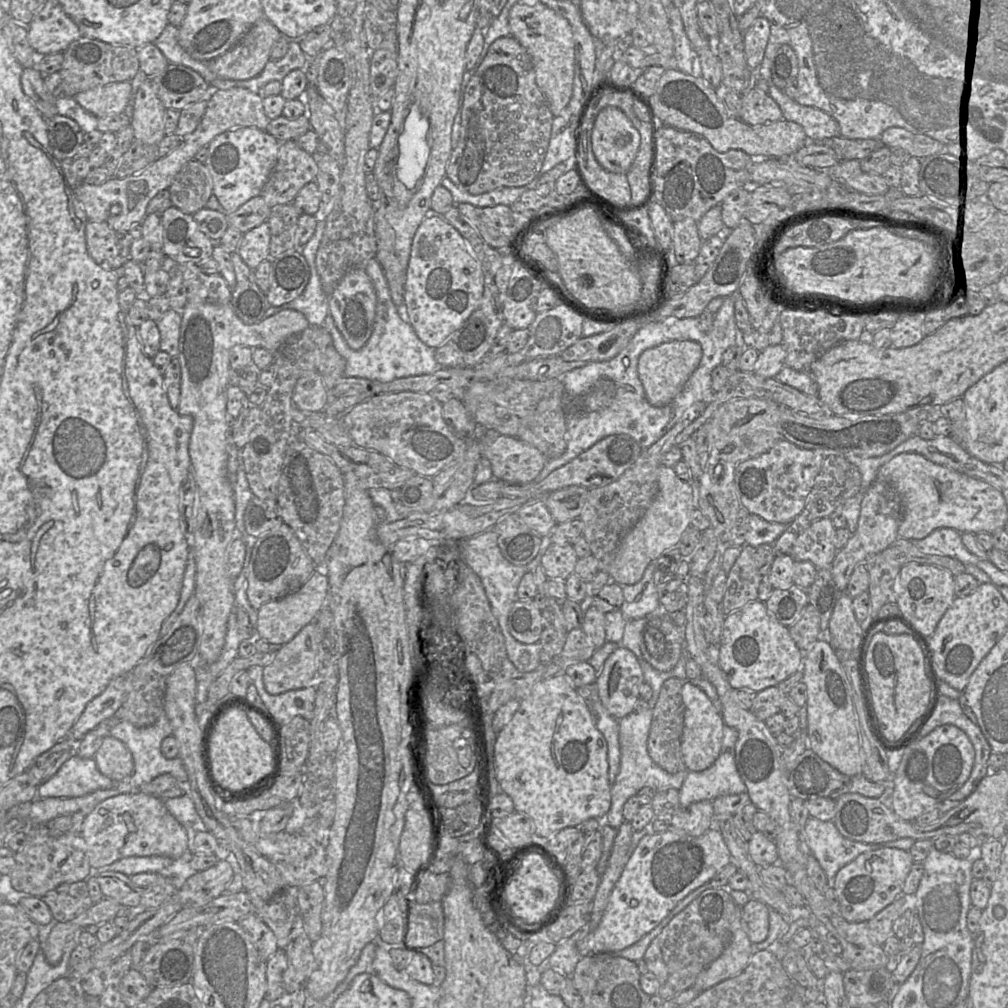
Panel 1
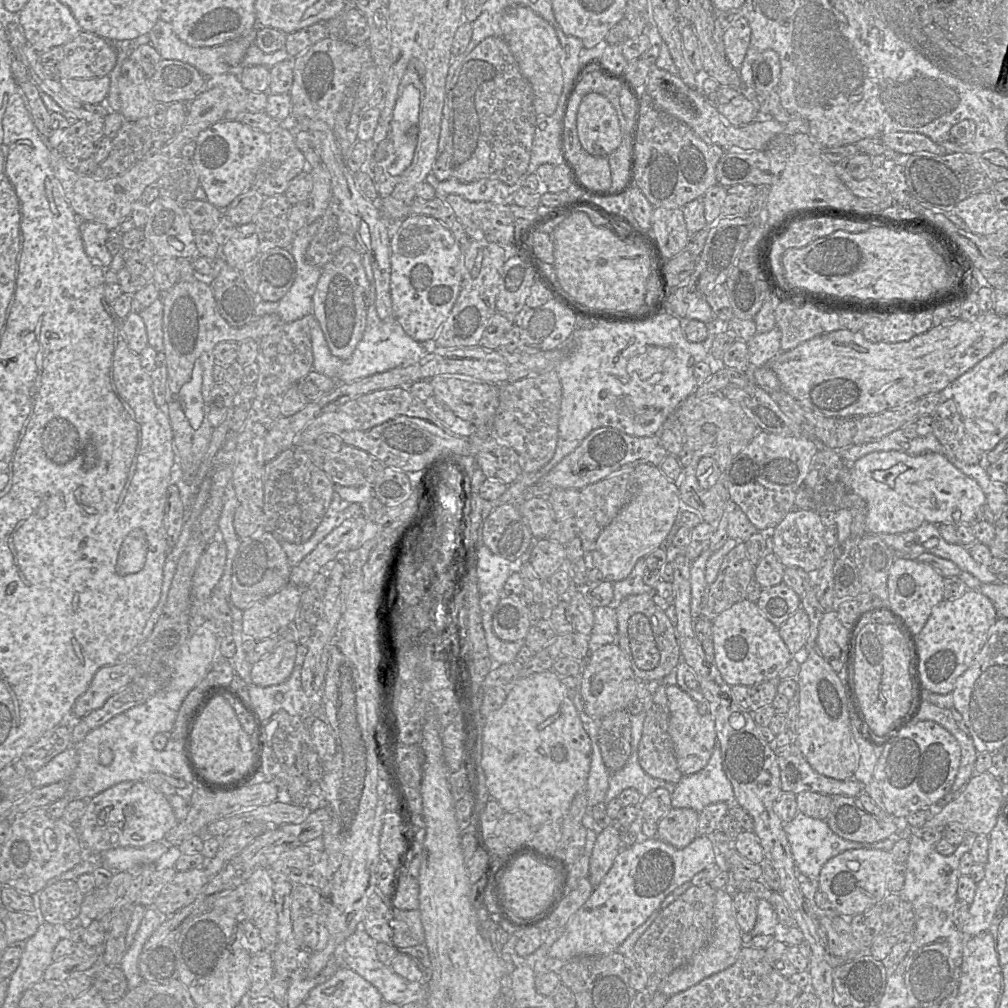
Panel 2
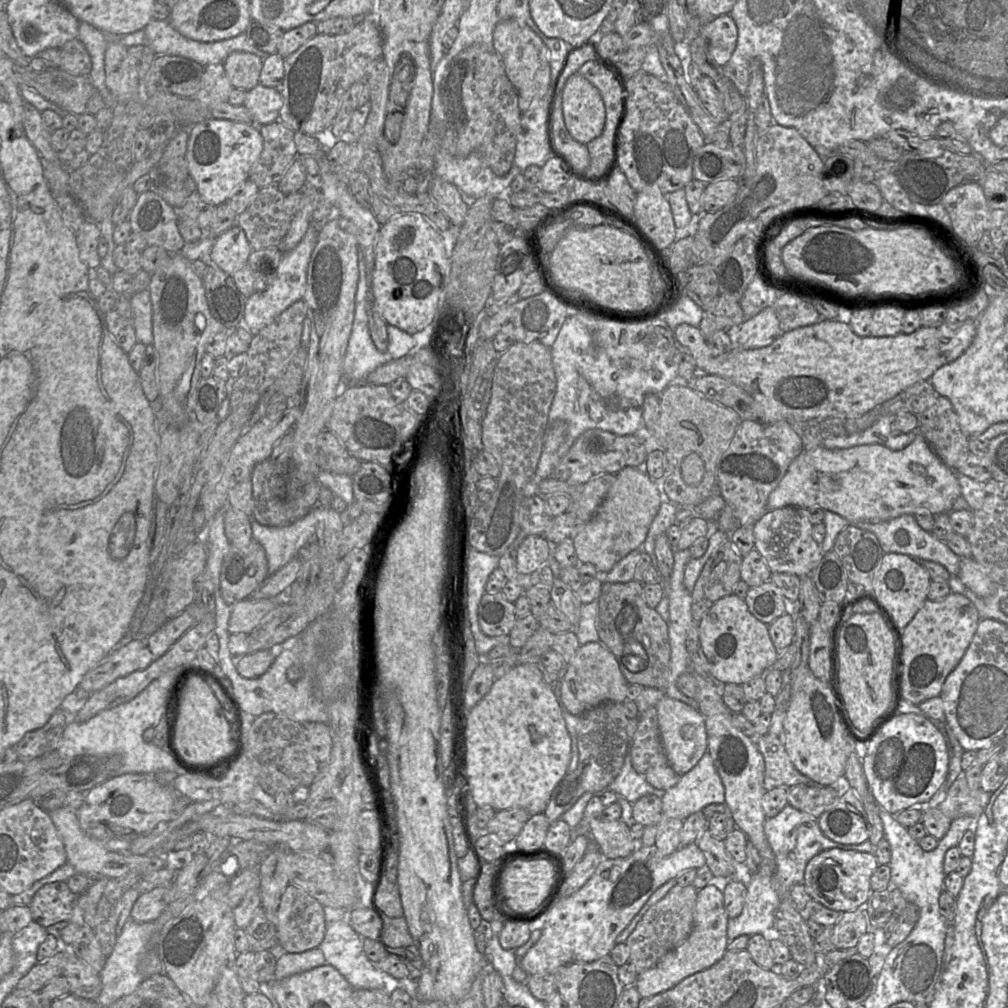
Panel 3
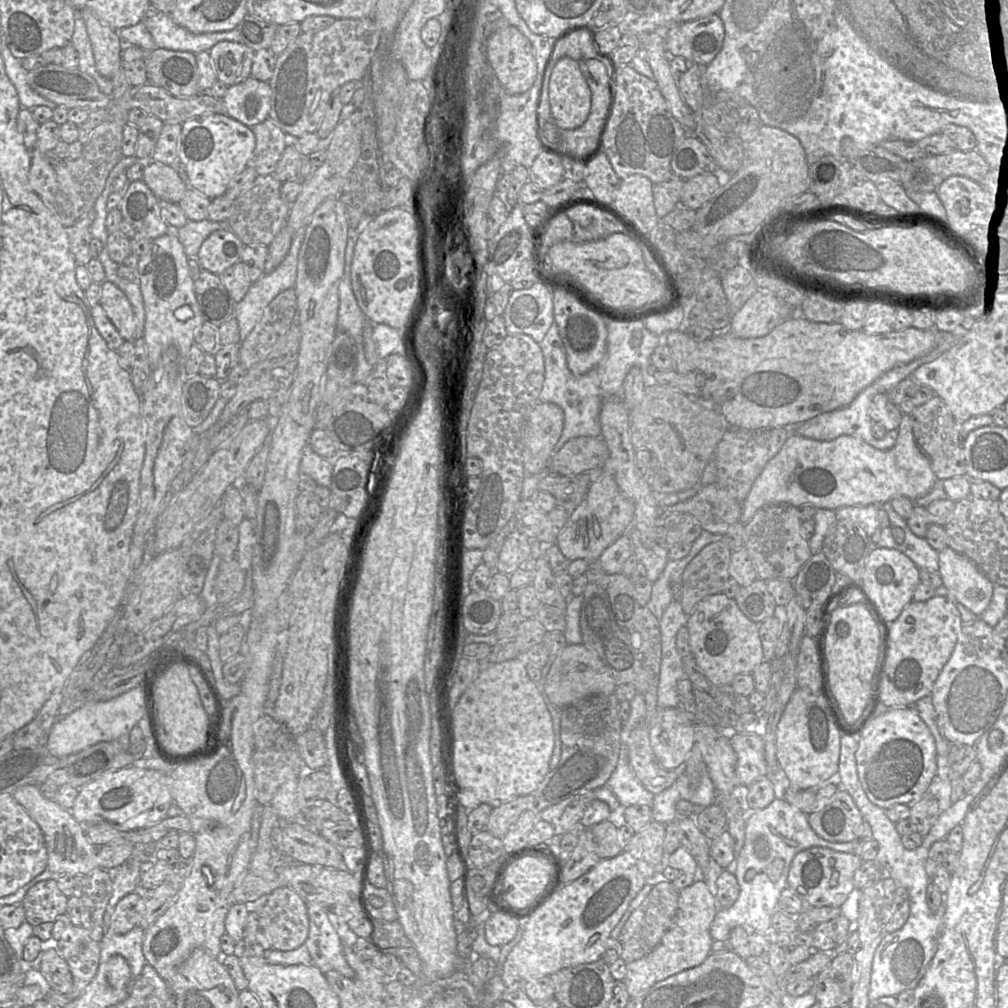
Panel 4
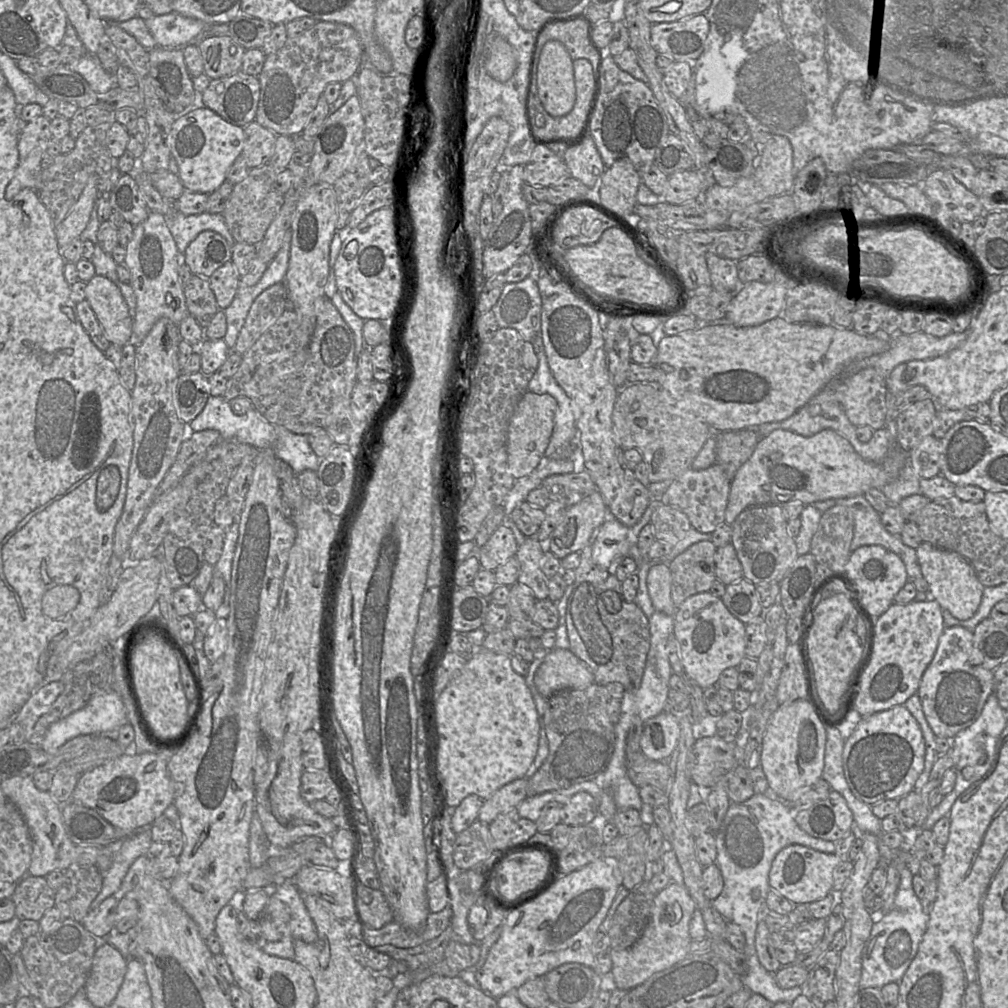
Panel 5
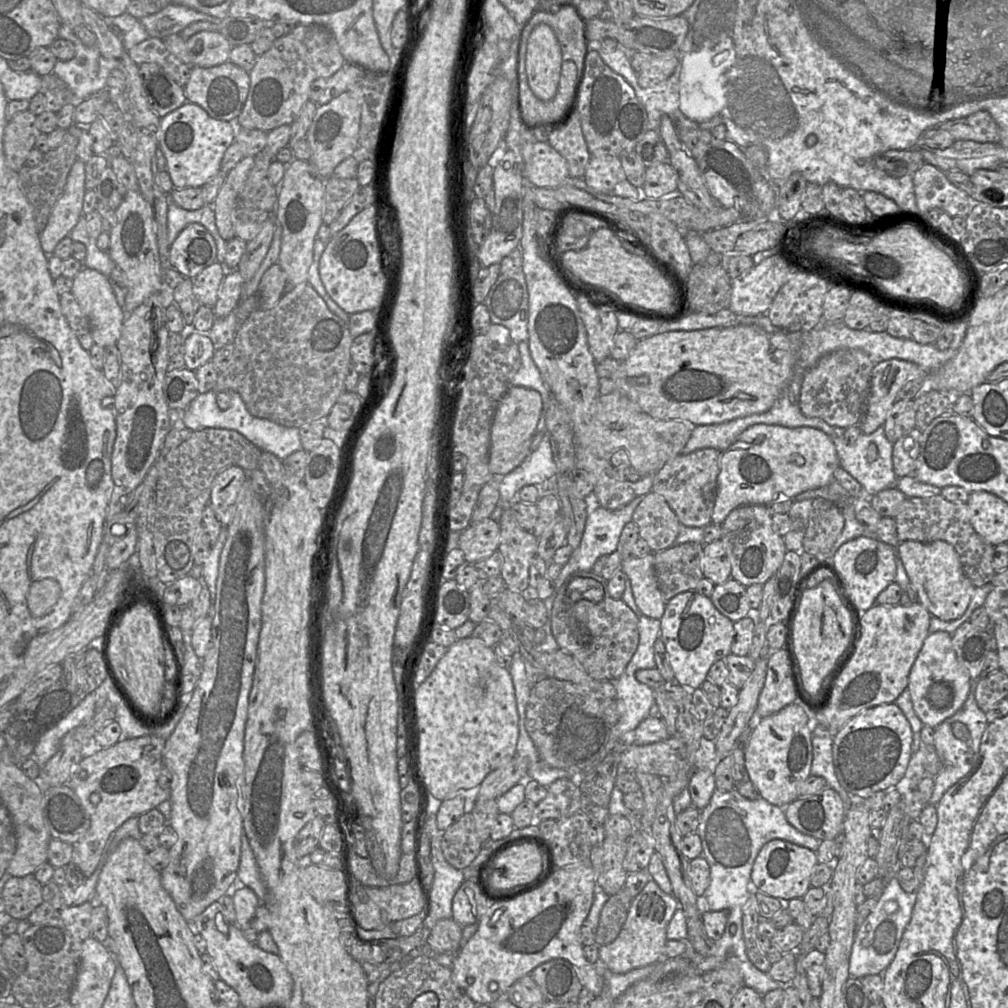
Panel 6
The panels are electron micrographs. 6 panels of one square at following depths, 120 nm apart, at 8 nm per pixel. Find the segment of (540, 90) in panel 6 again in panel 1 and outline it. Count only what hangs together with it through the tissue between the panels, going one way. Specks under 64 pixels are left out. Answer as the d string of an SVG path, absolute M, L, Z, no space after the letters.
M608 106L597 114L591 130L590 142L596 160L604 169L613 173L627 173L638 153L641 137L623 111Z

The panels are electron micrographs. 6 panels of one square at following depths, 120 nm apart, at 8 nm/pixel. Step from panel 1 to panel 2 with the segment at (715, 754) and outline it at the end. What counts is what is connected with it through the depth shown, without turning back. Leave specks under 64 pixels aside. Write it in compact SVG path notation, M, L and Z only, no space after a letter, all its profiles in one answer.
M677 684L667 685L666 693L670 710L669 733L679 769L684 776L697 773L707 765L717 744L715 722L710 715L700 714L696 702Z

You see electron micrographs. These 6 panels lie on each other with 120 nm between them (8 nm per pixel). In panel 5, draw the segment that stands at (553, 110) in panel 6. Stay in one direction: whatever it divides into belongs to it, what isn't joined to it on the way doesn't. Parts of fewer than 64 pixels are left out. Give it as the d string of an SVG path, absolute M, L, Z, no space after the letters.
M585 59L574 60L573 69L576 89L576 102L570 113L563 117L552 117L549 115L545 111L539 99L537 87L535 89L535 93L532 95L531 102L527 103L533 132L539 137L541 141L567 140L577 142L584 138L587 134L599 96L598 73L595 75L592 64Z

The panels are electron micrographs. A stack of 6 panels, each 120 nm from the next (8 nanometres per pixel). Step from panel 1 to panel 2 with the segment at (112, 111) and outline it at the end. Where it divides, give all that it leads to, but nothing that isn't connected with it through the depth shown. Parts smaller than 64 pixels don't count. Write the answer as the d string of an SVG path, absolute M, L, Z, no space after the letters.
M58 78L63 88L75 98L90 104L101 104L108 96L110 78L91 79Z

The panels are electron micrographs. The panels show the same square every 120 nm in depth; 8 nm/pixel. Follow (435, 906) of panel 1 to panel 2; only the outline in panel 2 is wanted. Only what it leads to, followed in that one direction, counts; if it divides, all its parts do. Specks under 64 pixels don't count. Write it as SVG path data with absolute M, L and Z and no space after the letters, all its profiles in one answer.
M392 908L393 943L399 947L411 947L424 944L425 934L418 909L399 910Z

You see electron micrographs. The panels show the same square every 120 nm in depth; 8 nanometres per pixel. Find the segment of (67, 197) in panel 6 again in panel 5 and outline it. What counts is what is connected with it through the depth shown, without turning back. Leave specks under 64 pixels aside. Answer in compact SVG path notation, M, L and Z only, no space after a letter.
M91 175L79 199L66 217L55 224L56 240L60 248L67 246L72 240L80 237L86 228L97 197L97 175Z

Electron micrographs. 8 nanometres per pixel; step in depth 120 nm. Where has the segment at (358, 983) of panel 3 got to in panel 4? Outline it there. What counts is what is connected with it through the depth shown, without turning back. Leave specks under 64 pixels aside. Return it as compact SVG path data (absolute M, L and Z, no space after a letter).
M307 903L307 912L309 933L304 945L308 948L312 963L323 973L335 970L346 978L354 978L355 972L344 956L344 943L329 915L311 903Z

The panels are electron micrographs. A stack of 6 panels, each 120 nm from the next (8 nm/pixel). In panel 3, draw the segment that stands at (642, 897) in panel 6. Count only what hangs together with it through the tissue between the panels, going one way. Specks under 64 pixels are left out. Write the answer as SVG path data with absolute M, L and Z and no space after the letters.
M708 885L698 890L694 910L694 925L688 938L665 955L655 966L638 974L635 988L641 998L648 998L672 989L685 978L704 971L719 962L727 952L729 916L724 906L724 895L717 887Z

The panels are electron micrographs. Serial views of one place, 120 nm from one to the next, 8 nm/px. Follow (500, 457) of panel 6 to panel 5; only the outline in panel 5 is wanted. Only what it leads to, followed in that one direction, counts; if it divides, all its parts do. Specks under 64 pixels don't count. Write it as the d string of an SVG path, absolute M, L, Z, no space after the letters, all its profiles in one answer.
M527 391L517 403L508 430L507 454L510 474L521 478L530 474L540 463L550 442L557 401L549 394L536 394Z

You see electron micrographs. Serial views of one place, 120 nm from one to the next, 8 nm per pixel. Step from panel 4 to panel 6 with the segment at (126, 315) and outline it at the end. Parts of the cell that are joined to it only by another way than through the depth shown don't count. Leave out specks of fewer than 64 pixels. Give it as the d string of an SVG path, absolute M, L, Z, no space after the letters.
M83 267L72 281L71 293L90 321L95 344L103 347L116 345L122 333L126 314L116 299L109 278L97 270Z

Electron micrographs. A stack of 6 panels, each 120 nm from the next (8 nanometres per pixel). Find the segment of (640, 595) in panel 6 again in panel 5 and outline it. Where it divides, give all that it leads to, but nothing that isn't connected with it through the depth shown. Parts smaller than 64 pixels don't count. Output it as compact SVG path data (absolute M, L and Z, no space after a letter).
M667 564L651 565L647 574L647 588L656 611L674 616L676 606L671 597L671 571Z

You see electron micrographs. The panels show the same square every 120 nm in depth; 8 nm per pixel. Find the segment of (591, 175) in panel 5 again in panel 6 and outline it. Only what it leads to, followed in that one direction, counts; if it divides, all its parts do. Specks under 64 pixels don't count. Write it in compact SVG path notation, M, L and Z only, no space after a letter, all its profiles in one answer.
M578 109L567 125L549 131L547 142L565 159L570 177L584 177L591 154L583 136Z

